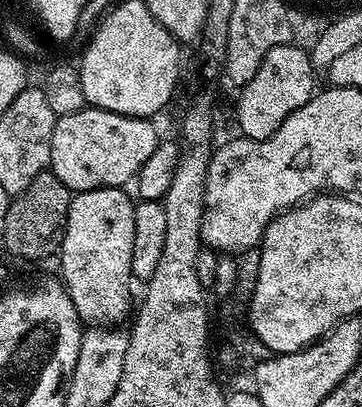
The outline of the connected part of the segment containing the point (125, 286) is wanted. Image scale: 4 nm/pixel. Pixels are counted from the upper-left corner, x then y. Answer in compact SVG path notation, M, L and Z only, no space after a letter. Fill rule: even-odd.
M124 188L86 190L75 193L70 202L66 234L58 253L58 276L70 302L74 302L74 310L88 326L123 325L123 320L129 319L134 308L132 255L136 204L126 193Z

